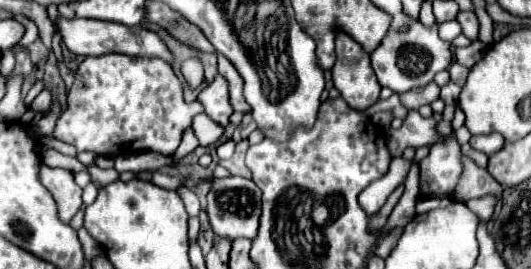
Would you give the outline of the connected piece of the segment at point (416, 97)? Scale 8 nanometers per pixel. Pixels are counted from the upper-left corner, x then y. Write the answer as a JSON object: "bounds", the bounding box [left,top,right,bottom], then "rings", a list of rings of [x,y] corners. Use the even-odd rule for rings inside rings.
{"bounds":[400,81,440,109],"rings":[[[434,81],[424,87],[416,87],[416,89],[410,89],[408,93],[400,95],[406,109],[418,109],[422,105],[430,105],[438,97],[440,97],[440,87]]]}

